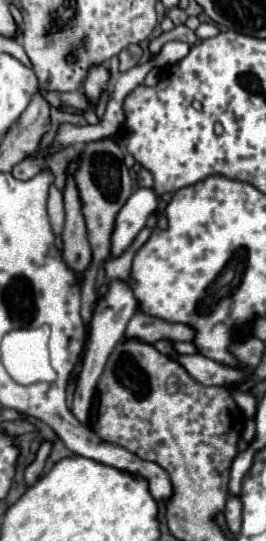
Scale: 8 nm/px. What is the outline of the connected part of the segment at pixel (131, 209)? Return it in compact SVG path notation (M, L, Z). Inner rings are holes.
M137 189L129 201L123 205L123 209L117 215L115 231L113 231L113 251L111 255L121 255L137 237L137 233L145 227L149 215L155 213L159 205L159 199L153 189Z

